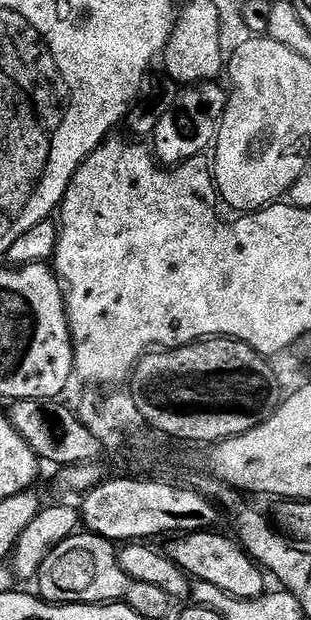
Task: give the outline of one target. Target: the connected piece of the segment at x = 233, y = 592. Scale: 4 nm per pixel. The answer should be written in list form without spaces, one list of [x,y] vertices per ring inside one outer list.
[[[187,532],[176,537],[165,548],[165,554],[180,566],[196,583],[208,582],[220,590],[220,595],[229,598],[250,600],[260,598],[268,589],[264,571],[258,562],[247,554],[234,537],[226,538],[215,532]]]

